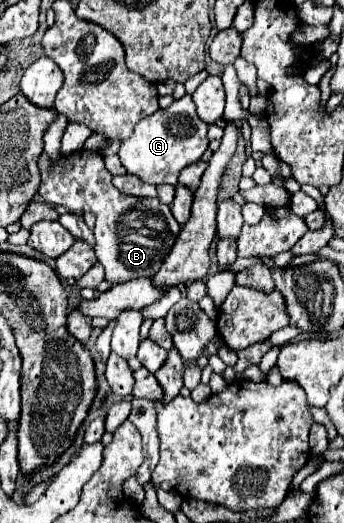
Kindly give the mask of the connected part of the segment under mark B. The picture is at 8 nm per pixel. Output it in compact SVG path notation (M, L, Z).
M78 151L62 155L56 163L50 163L46 155L38 161L42 183L38 195L50 205L64 205L72 213L96 215L96 257L106 269L106 281L118 285L138 277L152 277L164 263L164 257L172 251L180 225L172 217L170 207L158 197L132 197L120 193L112 185L112 175L104 167L104 157L92 151Z

